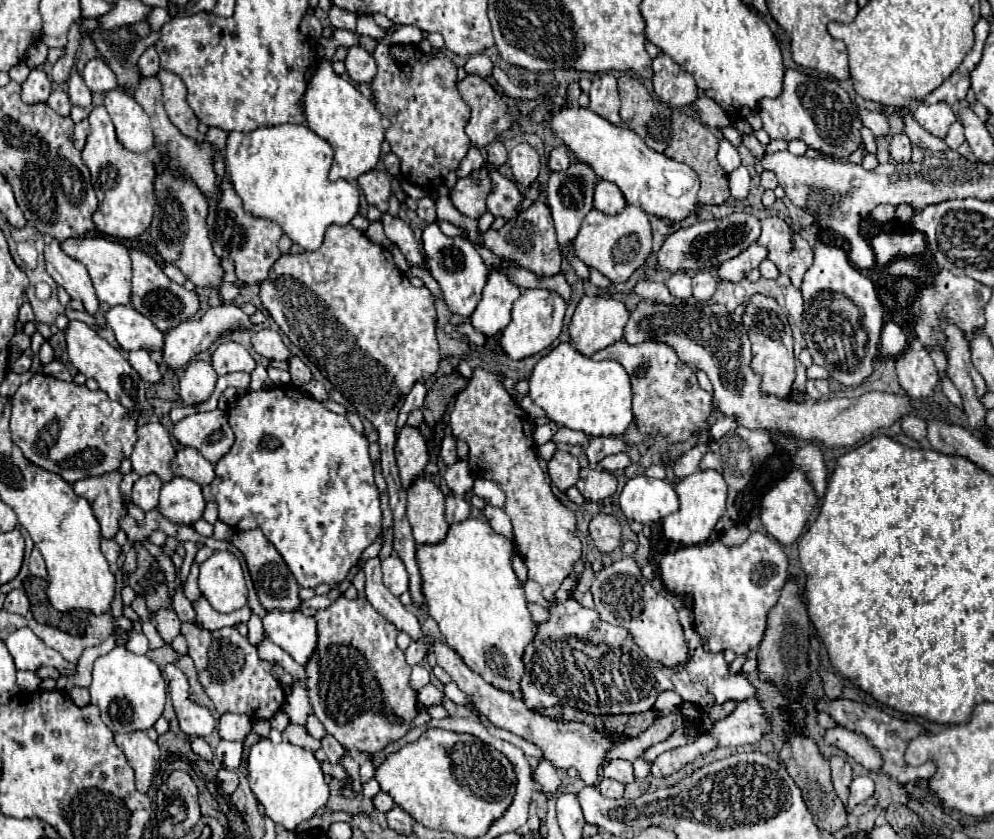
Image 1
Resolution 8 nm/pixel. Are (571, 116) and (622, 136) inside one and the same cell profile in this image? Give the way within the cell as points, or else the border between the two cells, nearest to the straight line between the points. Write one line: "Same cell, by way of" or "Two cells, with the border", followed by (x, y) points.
Same cell, by way of (597, 124)

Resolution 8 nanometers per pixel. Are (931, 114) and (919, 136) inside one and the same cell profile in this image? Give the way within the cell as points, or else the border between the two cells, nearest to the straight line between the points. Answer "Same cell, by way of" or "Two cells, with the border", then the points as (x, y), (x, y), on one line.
Two cells, with the border (909, 108), (909, 114), (912, 119), (915, 119), (932, 135), (944, 138)

